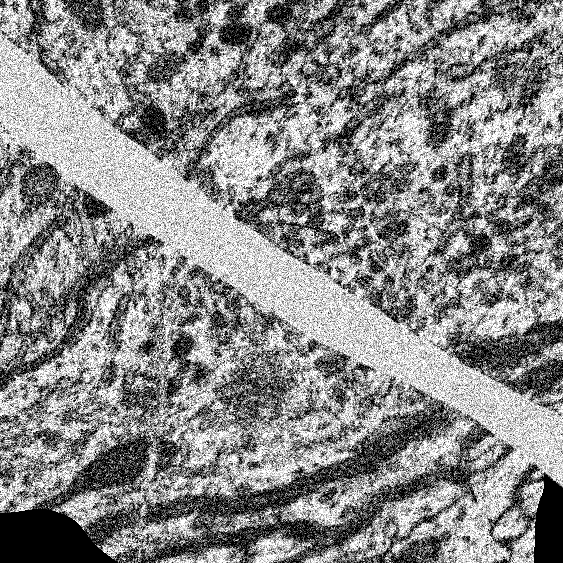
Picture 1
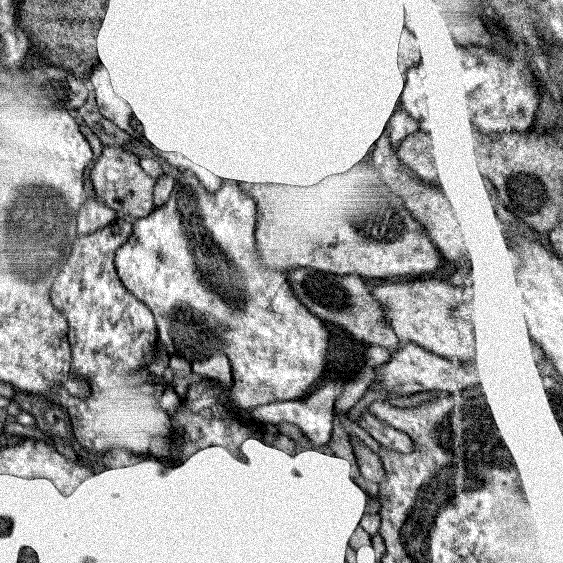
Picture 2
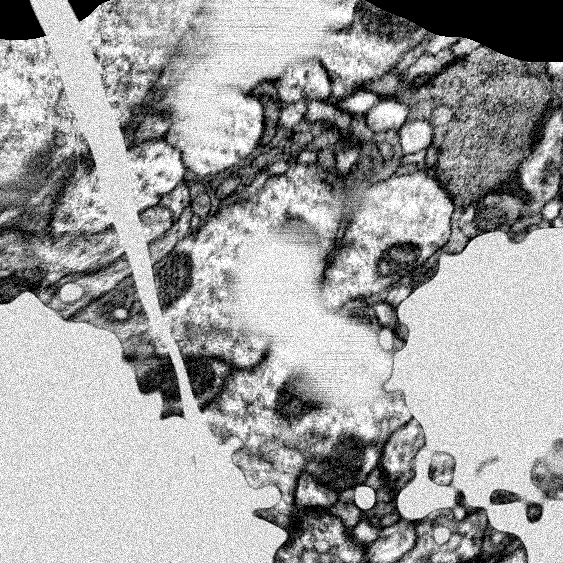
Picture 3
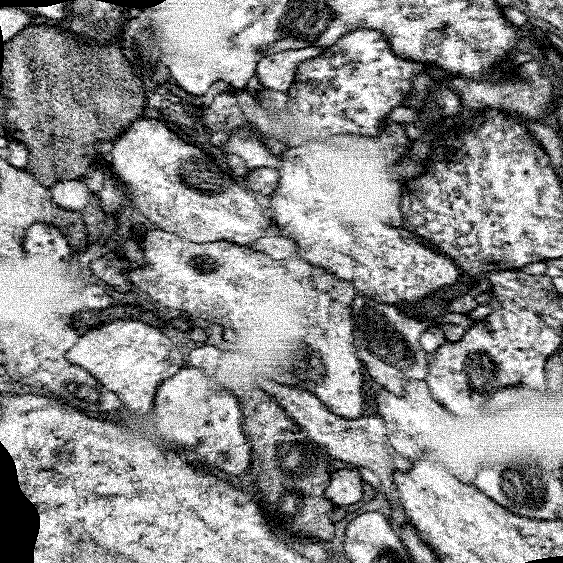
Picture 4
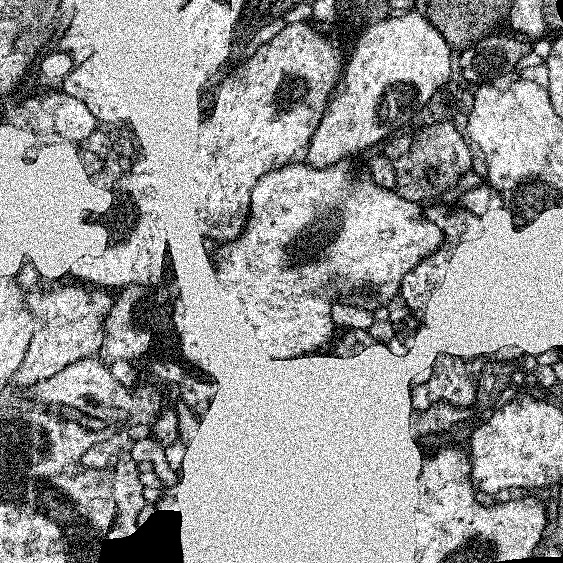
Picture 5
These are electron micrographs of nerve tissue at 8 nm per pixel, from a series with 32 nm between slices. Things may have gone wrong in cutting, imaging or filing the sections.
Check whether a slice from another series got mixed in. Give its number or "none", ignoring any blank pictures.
1

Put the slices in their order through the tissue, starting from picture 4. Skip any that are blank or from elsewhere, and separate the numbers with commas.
4, 5, 3, 2

